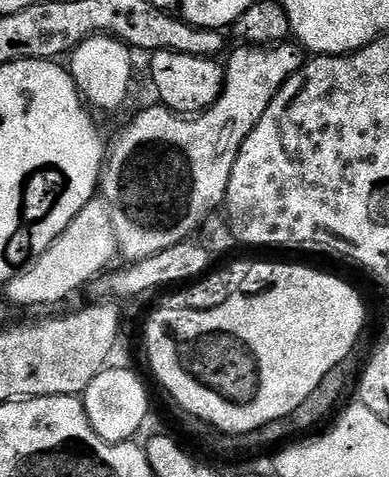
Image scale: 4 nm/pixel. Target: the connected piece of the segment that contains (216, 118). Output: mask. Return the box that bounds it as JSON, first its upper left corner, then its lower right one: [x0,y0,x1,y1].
[100,42,308,262]

